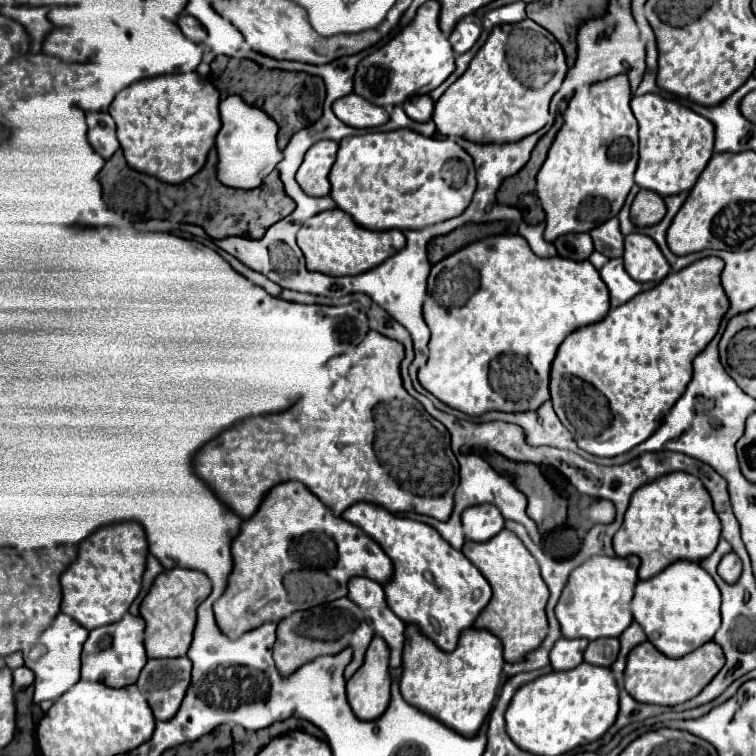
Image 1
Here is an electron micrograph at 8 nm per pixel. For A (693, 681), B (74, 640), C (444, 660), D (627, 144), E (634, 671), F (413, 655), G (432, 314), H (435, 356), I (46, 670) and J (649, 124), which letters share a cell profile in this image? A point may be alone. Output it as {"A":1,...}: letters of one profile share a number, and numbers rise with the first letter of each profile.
{"A":1,"B":2,"C":3,"D":4,"E":1,"F":3,"G":5,"H":5,"I":2,"J":6}

